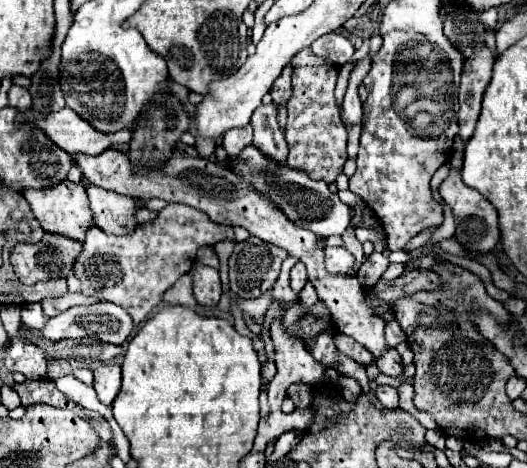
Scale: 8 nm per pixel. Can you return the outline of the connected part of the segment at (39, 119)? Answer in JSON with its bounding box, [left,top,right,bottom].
[18,107,132,155]

